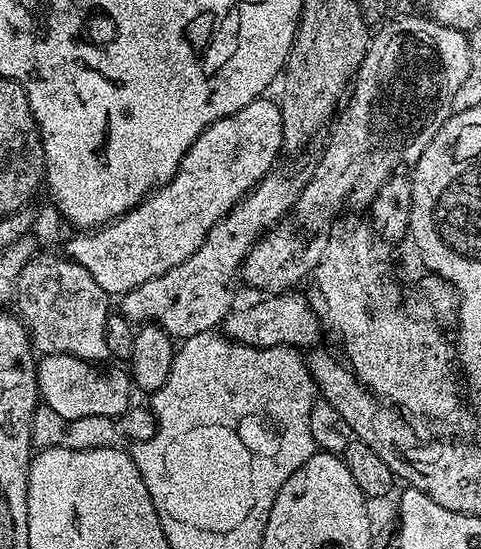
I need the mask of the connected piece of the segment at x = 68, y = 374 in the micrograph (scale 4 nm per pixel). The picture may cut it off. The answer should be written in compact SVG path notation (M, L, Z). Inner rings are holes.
M69 354L43 355L37 361L36 378L41 401L48 410L57 412L63 419L94 415L117 418L132 404L130 396L134 394L134 386L125 371L106 374L97 365Z

